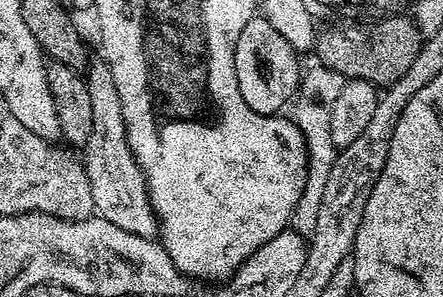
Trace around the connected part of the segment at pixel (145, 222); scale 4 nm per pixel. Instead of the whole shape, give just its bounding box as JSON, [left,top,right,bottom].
[81,56,157,239]

